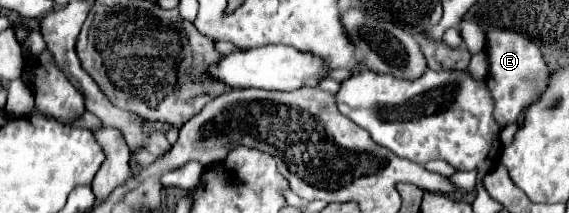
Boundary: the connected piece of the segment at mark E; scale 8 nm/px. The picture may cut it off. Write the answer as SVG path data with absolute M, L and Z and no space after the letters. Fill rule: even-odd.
M513 30L487 32L485 50L489 56L487 86L489 86L491 98L495 102L493 118L501 128L505 128L507 124L517 124L519 120L523 120L525 110L533 102L537 102L537 98L545 92L545 86L549 86L551 70L549 70L547 62L543 60L539 46L533 40L529 40L523 34L513 32Z

